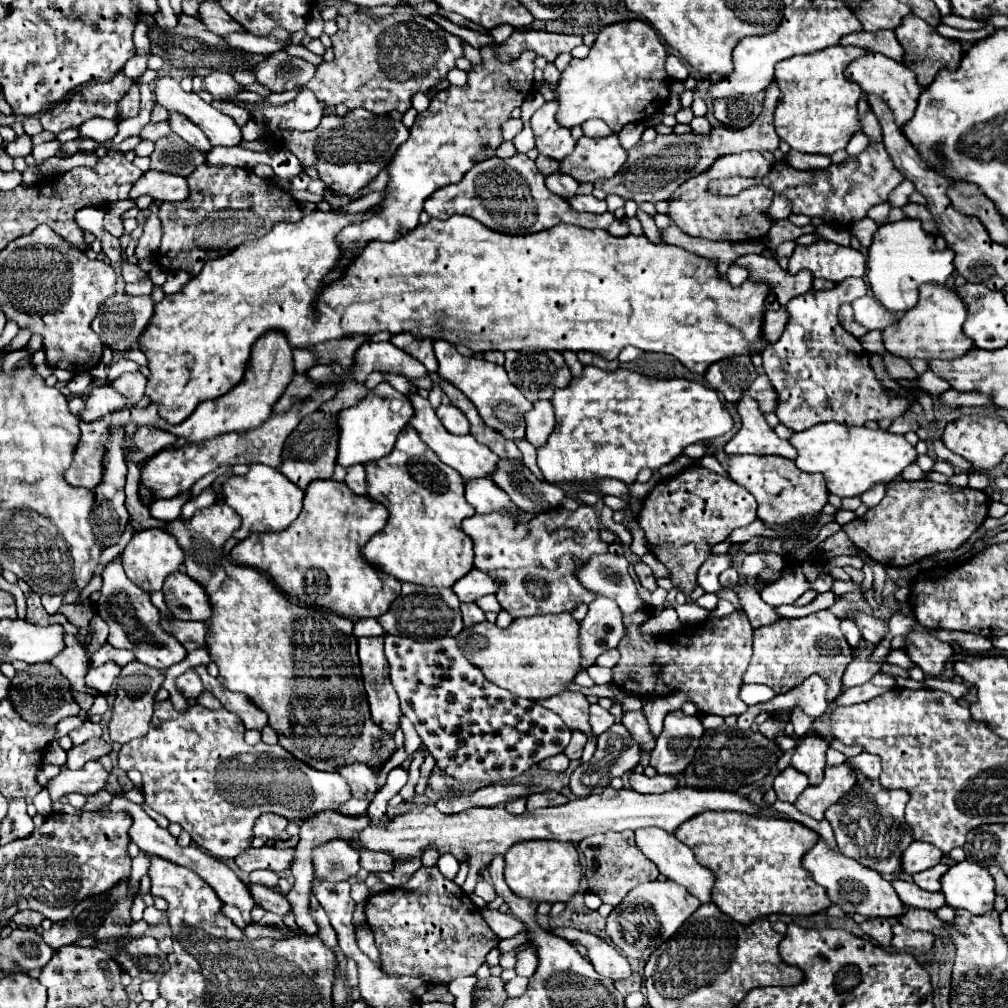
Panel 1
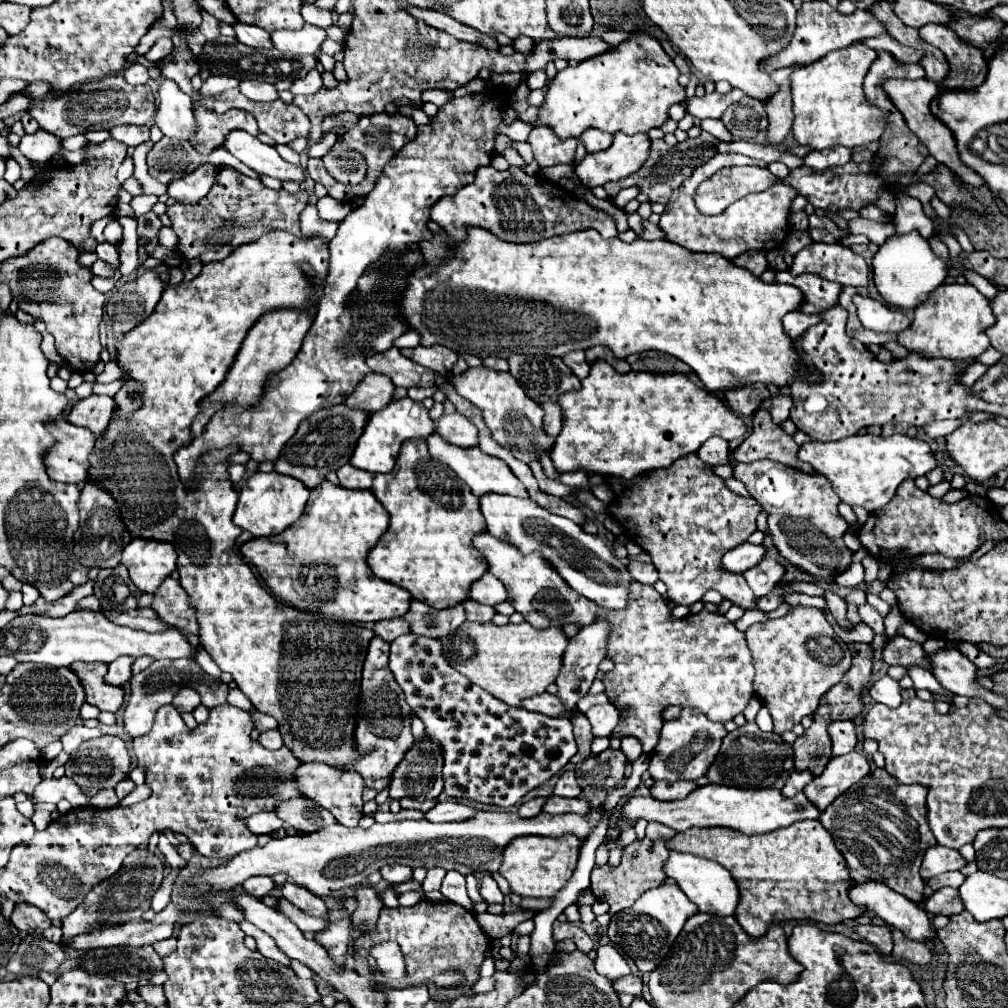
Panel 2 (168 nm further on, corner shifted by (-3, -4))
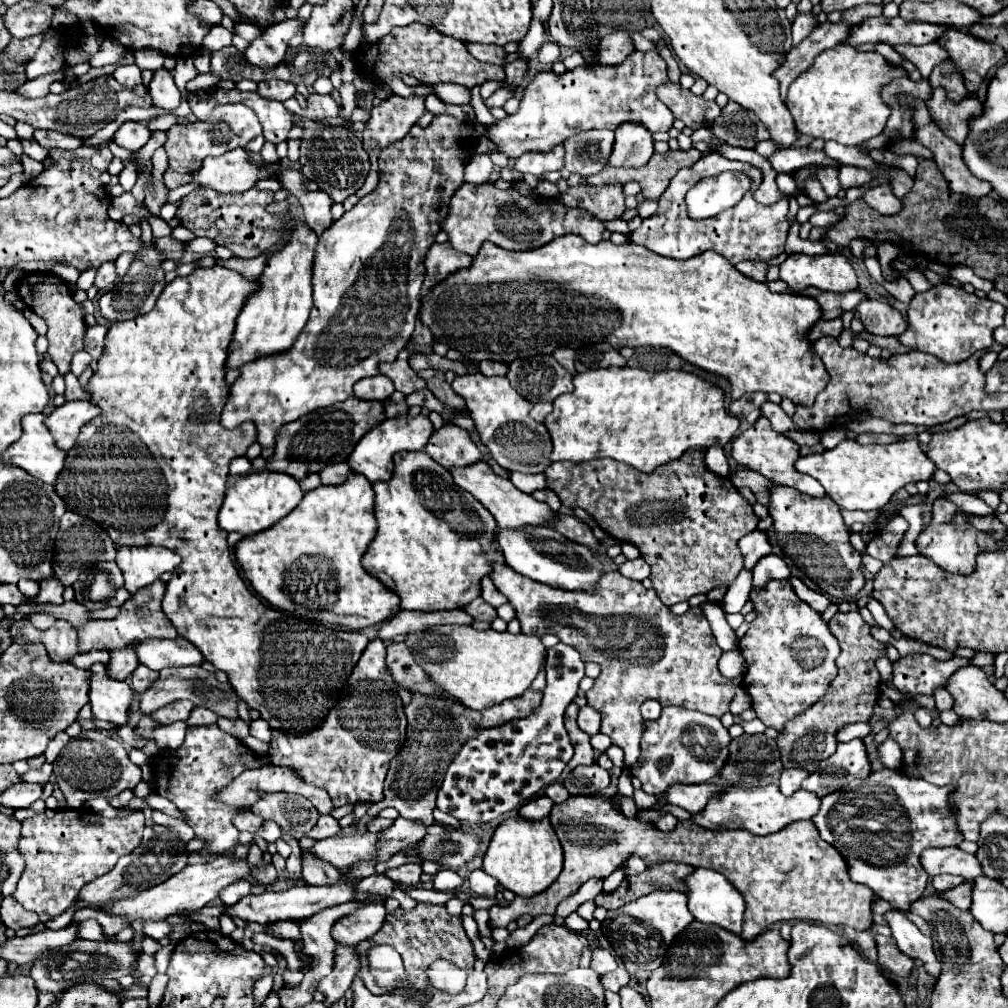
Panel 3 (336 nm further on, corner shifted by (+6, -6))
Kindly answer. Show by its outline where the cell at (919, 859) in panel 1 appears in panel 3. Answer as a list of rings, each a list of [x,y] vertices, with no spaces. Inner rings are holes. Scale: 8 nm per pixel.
[[[959,847],[927,849],[921,855],[921,863],[931,877],[941,875],[941,873],[949,873],[949,875],[959,875],[967,881],[973,881],[977,877],[985,875],[977,857],[961,851]]]

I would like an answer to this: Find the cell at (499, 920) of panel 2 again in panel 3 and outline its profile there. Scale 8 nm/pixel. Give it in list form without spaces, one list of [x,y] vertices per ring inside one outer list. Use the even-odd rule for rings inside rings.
[[[575,795],[569,797],[565,803],[557,803],[551,809],[551,825],[563,845],[563,871],[557,881],[545,889],[545,893],[537,893],[537,897],[515,897],[507,905],[493,905],[491,907],[491,919],[495,927],[507,927],[507,923],[515,921],[517,917],[529,913],[533,917],[537,915],[553,915],[555,907],[569,895],[573,895],[587,879],[605,879],[609,877],[619,865],[625,865],[631,855],[639,855],[645,865],[655,865],[663,861],[675,861],[675,863],[687,863],[691,867],[705,867],[723,873],[731,885],[743,895],[747,909],[743,919],[743,939],[755,939],[759,933],[763,933],[769,925],[779,921],[813,921],[821,925],[849,925],[857,931],[867,931],[873,925],[873,901],[877,899],[869,887],[851,883],[847,873],[847,861],[843,855],[829,843],[825,843],[817,827],[811,821],[799,821],[793,825],[787,825],[785,829],[757,837],[749,831],[711,831],[701,829],[701,825],[695,825],[691,821],[679,821],[677,827],[669,833],[659,831],[653,823],[641,821],[637,817],[629,819],[621,813],[621,809],[615,807],[613,797],[607,795]]]

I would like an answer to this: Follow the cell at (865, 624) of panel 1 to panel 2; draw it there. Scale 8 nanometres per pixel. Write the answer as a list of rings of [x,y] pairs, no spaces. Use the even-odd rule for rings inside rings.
[[[896,635],[896,637],[888,639],[884,643],[882,657],[888,665],[902,665],[902,667],[920,665],[920,667],[930,669],[930,663],[926,663],[926,653],[924,653],[922,645],[912,639],[906,639],[904,635]]]

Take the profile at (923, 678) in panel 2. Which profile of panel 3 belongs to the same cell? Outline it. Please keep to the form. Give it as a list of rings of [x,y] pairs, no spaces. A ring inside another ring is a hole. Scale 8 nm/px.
[[[937,689],[937,693],[933,697],[935,697],[935,703],[937,703],[939,711],[953,709],[953,697],[951,697],[951,693],[947,689]]]

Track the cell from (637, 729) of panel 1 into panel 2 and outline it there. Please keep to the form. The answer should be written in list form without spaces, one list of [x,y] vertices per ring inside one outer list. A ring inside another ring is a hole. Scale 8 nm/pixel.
[[[624,737],[622,739],[622,751],[626,751],[630,755],[630,761],[634,761],[638,755],[642,755],[642,743],[638,743],[638,739]]]

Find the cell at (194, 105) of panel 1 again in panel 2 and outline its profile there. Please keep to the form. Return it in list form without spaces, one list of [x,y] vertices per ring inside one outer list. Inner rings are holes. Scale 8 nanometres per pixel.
[[[246,131],[226,133],[222,147],[242,163],[252,167],[256,173],[264,173],[280,181],[304,181],[304,169],[300,165],[286,163],[274,147],[260,143],[254,135]]]

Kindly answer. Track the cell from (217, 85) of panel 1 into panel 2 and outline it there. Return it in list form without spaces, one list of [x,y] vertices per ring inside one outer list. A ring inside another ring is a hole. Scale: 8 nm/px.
[[[242,79],[240,81],[240,93],[252,101],[274,101],[274,99],[278,99],[274,85],[254,81],[254,79]]]

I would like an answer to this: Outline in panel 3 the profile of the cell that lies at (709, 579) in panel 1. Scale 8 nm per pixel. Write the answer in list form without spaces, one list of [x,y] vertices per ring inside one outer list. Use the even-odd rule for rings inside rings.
[[[759,529],[753,531],[753,533],[747,533],[739,541],[739,549],[741,549],[743,557],[745,557],[745,567],[747,569],[753,569],[755,563],[761,557],[765,557],[765,555],[769,555],[773,551],[773,547],[771,547],[771,543],[767,539],[767,533],[765,531],[759,531]]]

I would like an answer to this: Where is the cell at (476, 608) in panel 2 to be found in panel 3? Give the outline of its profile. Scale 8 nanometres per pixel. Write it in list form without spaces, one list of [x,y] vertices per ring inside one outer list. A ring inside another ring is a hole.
[[[477,597],[475,601],[471,601],[467,607],[465,607],[465,611],[471,615],[471,617],[475,617],[475,621],[493,621],[493,619],[497,619],[497,609],[493,607],[493,605],[489,605],[489,603],[485,603],[481,597]]]

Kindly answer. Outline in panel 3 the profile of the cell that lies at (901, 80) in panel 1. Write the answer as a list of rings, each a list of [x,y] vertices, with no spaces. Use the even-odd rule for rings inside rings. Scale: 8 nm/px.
[[[911,101],[911,103],[913,103],[913,121],[915,121],[915,125],[917,125],[915,139],[917,139],[921,145],[925,145],[925,147],[935,155],[935,163],[937,163],[937,167],[941,169],[945,181],[949,183],[949,189],[951,189],[953,193],[963,193],[963,195],[969,195],[969,197],[985,197],[985,195],[989,195],[993,187],[991,187],[989,183],[977,179],[977,177],[967,169],[967,165],[965,165],[965,161],[963,161],[963,155],[961,155],[961,153],[963,153],[961,147],[959,147],[953,139],[949,139],[949,137],[937,127],[937,123],[935,123],[933,117],[931,117],[931,113],[927,111],[927,105],[917,105],[915,101]]]

